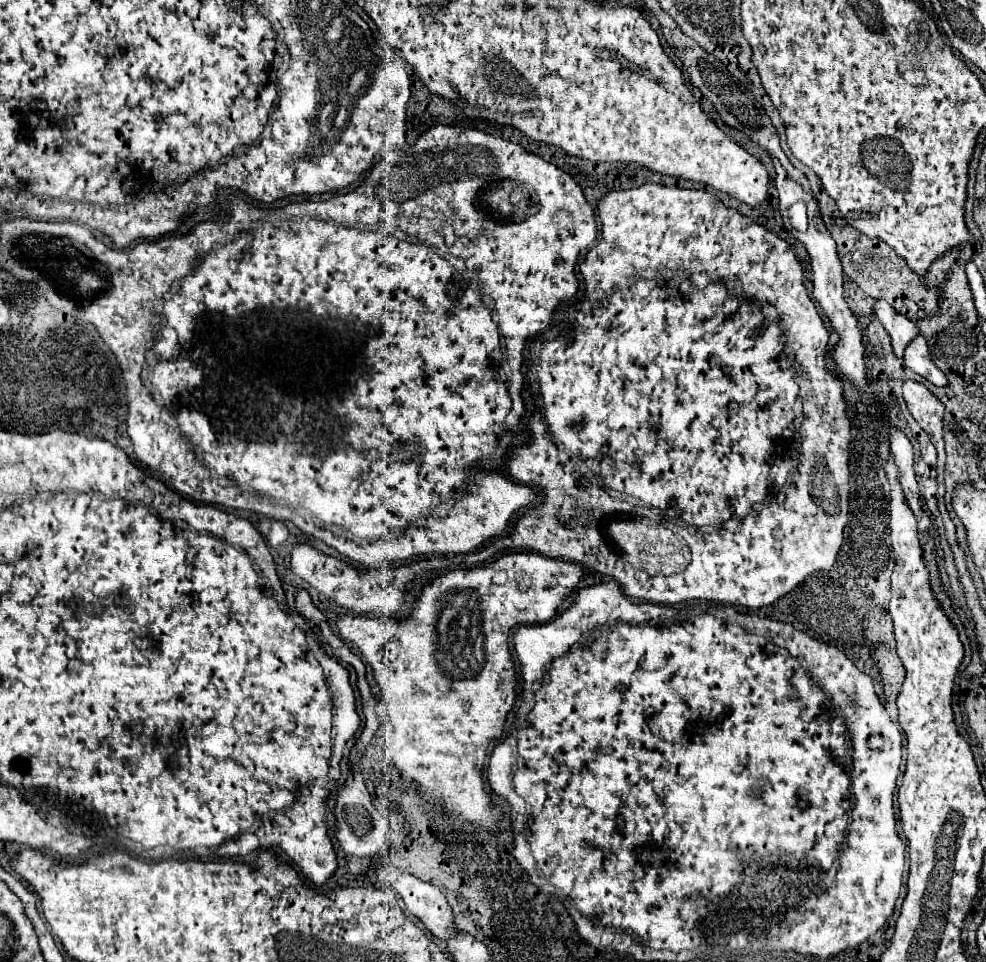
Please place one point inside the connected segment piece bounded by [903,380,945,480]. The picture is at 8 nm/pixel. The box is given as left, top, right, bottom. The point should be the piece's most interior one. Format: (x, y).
(927, 409)

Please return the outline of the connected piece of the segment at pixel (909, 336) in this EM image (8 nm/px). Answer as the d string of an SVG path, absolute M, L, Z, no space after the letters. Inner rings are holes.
M877 300L875 306L873 306L873 310L875 310L877 318L881 320L881 324L885 326L885 330L889 332L895 354L899 358L903 358L905 346L917 336L917 326L911 320L907 320L903 314L895 312L895 308L889 302Z

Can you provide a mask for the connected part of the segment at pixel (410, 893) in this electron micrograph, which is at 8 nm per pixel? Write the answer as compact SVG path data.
M379 866L375 870L375 876L401 894L407 910L419 918L419 922L435 938L447 940L453 934L453 912L447 904L447 898L437 886L423 882L395 866Z

